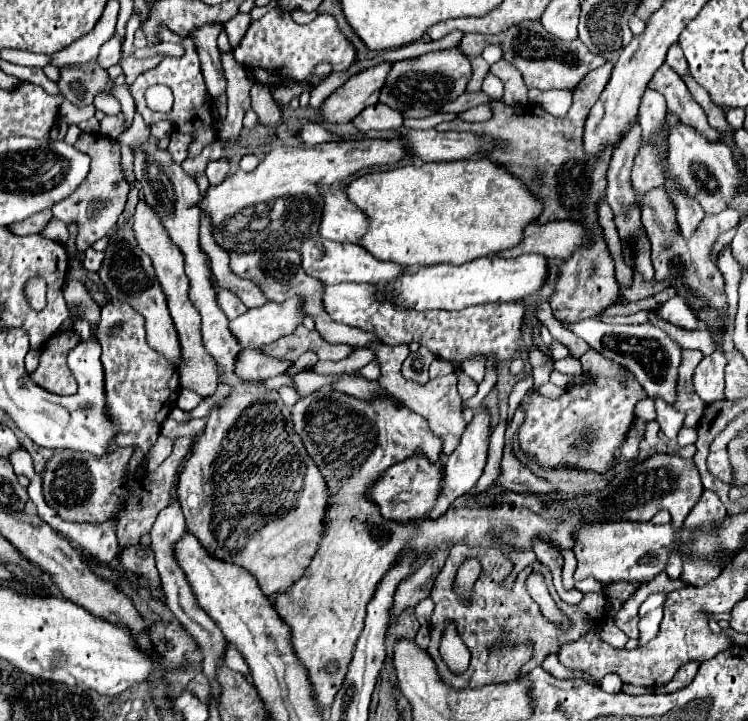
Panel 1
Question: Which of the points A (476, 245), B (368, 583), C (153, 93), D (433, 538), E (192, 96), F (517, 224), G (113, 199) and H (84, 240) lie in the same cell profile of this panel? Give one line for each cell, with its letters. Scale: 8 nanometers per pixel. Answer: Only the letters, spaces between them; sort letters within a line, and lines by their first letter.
A F
B D
C
E
G H

